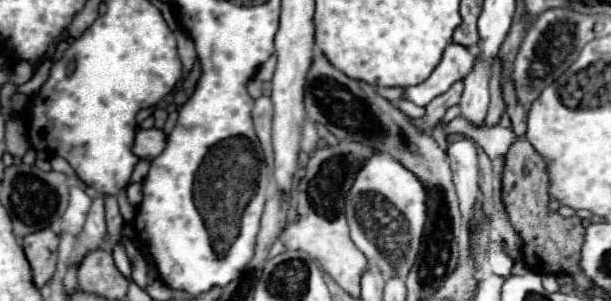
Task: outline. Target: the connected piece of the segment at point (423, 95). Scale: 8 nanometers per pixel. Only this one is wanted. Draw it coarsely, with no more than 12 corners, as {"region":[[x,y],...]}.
{"region":[[452,42],[430,78],[402,98],[426,106],[472,72],[476,56]]}

